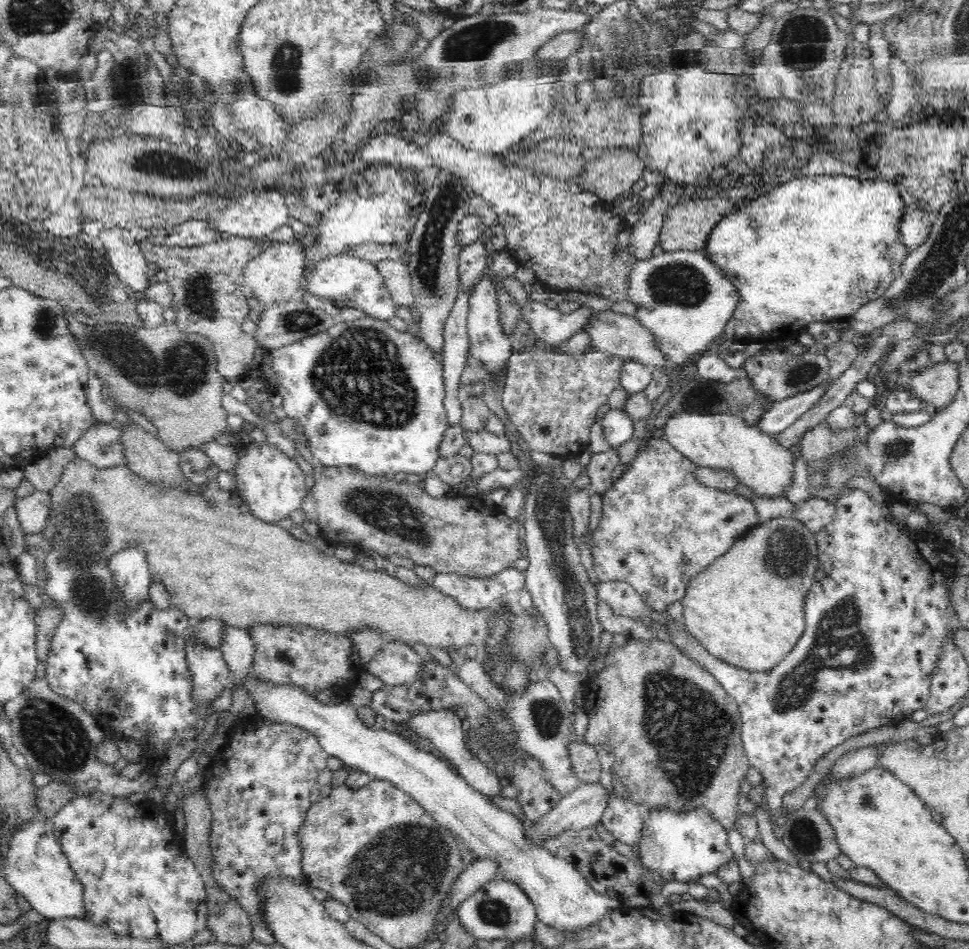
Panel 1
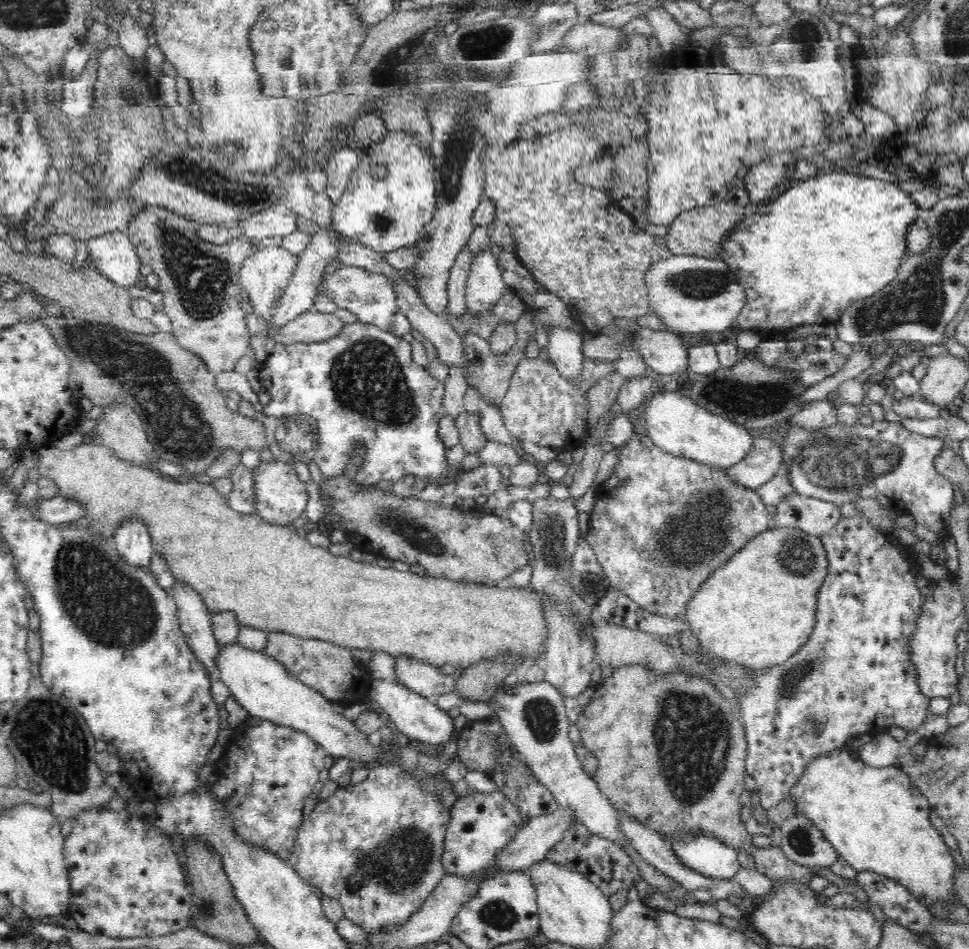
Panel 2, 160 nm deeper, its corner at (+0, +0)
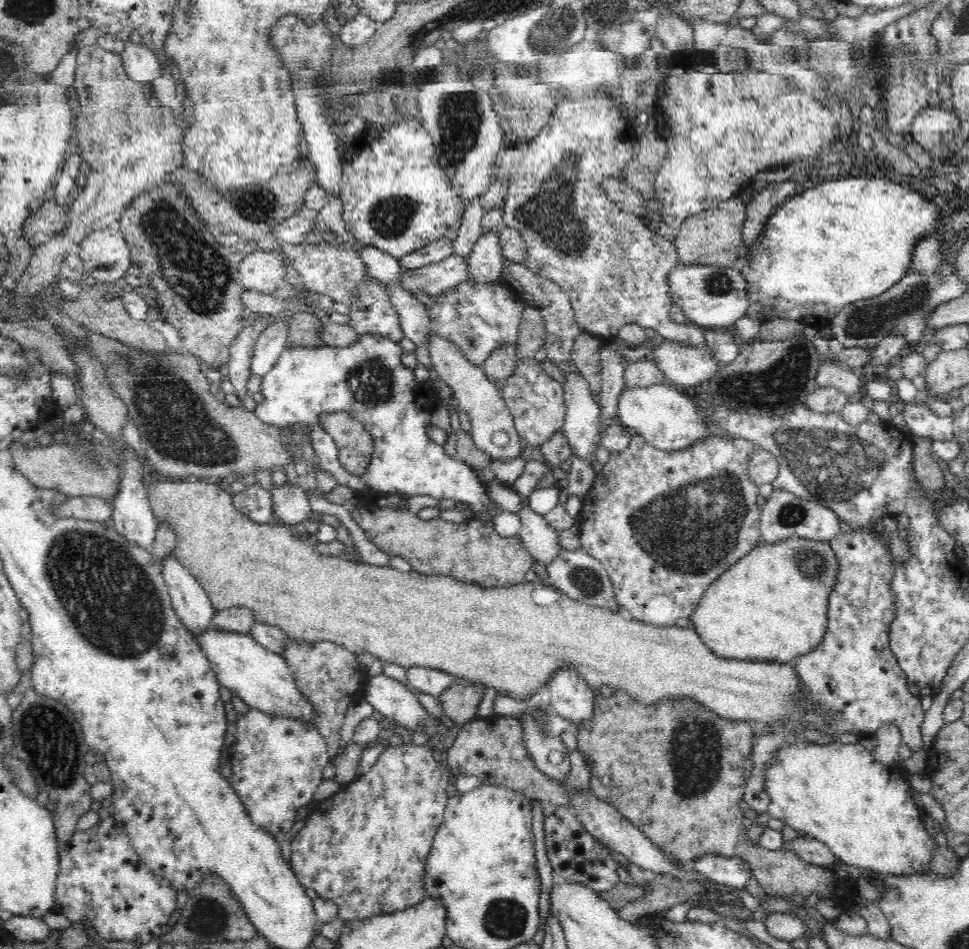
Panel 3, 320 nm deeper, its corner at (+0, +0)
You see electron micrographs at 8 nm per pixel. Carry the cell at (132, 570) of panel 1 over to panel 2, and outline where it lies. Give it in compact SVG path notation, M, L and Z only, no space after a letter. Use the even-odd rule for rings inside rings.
M126 518L126 524L116 530L112 539L122 560L132 566L149 566L155 550L149 530L141 518Z

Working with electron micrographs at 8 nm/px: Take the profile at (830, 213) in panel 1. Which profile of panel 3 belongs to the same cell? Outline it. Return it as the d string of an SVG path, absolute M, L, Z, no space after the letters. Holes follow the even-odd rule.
M883 176L882 178L868 178L868 177L851 177L842 178L840 180L831 180L821 183L813 188L803 191L801 194L794 195L782 203L782 206L772 214L772 218L768 220L762 240L758 244L758 248L752 251L747 258L741 256L739 267L743 272L743 276L748 281L749 289L748 296L750 299L750 306L747 312L748 316L757 318L758 312L764 306L773 306L777 310L780 318L789 318L790 320L797 320L805 323L812 331L817 328L824 328L836 318L836 315L849 304L861 301L862 299L873 299L878 294L882 294L890 290L896 285L904 276L907 276L912 267L912 257L918 242L922 242L928 236L937 236L942 227L943 206L937 200L929 200L924 195L920 194L914 187L904 181L898 181L894 178Z

